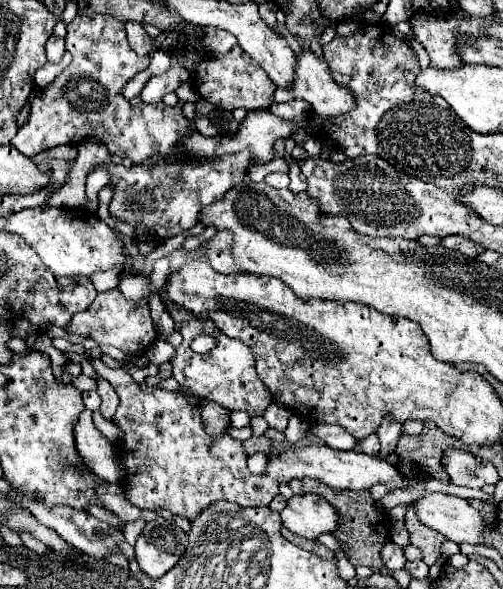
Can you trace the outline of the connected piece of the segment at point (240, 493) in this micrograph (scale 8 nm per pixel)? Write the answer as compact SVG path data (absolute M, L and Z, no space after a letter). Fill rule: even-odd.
M96 358L92 362L94 370L106 378L118 398L120 398L120 406L116 410L116 414L112 416L112 422L124 432L124 440L120 442L118 450L116 450L116 460L120 462L122 470L124 470L124 496L130 504L142 508L142 510L170 510L176 516L188 518L190 522L194 522L200 512L204 512L210 504L220 502L220 500L228 500L240 506L268 506L272 502L274 496L278 496L278 486L282 482L290 482L294 478L316 478L332 488L338 490L362 490L362 488L370 488L378 482L386 484L390 490L402 488L406 486L406 478L398 472L396 466L388 464L386 460L380 460L376 456L368 456L368 454L356 454L352 450L334 450L326 444L294 444L286 450L282 450L280 454L270 454L268 456L268 464L266 464L266 472L264 474L252 474L246 466L246 452L244 452L244 444L236 438L230 436L228 428L220 434L220 436L210 436L204 428L202 422L202 414L198 406L192 406L188 402L186 396L182 396L180 392L170 392L170 390L162 390L156 388L154 392L142 392L140 384L136 384L132 380L132 376L124 370L124 368L108 368L100 358Z

